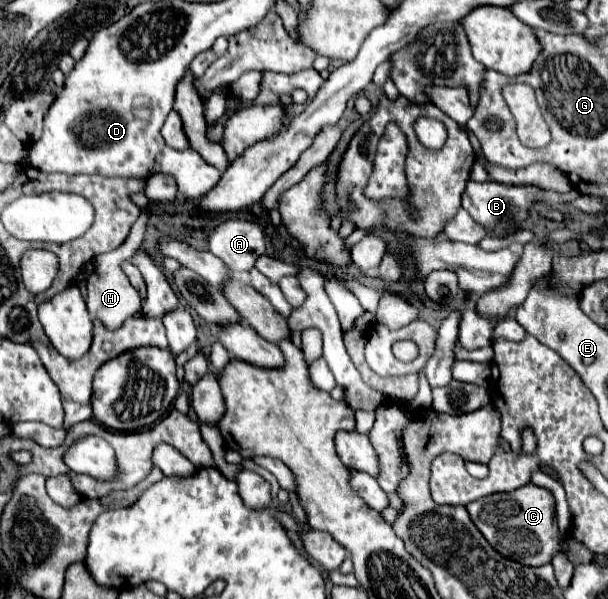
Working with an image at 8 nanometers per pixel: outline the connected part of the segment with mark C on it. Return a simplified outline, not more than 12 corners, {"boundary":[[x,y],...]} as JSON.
{"boundary":[[538,485],[466,505],[504,557],[540,567],[562,549],[554,495]]}

